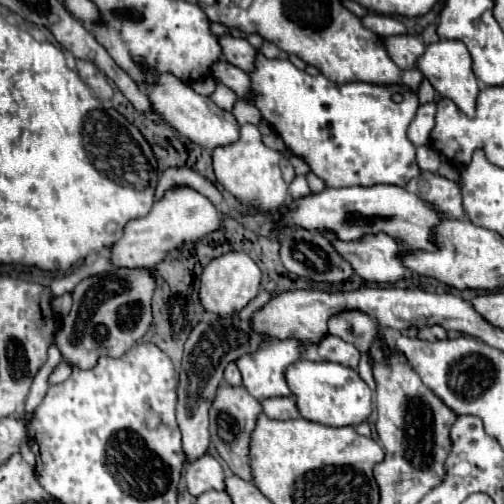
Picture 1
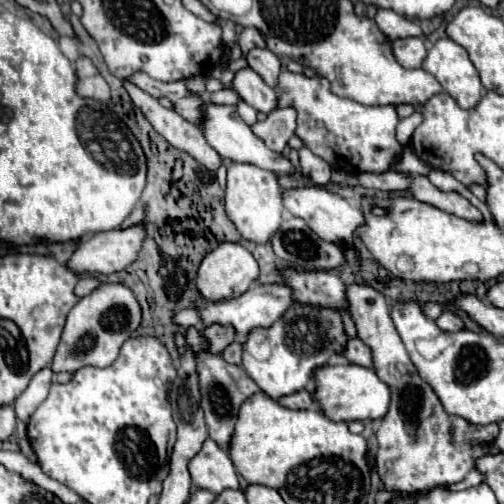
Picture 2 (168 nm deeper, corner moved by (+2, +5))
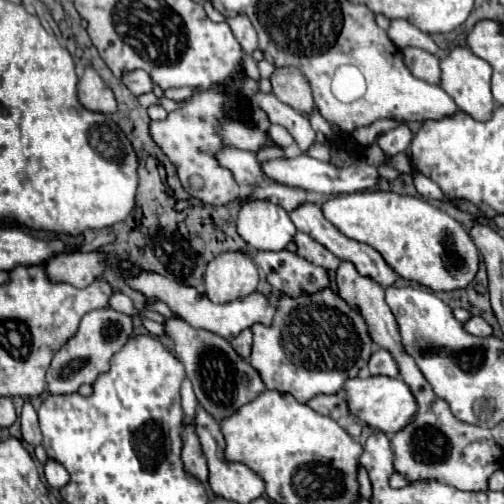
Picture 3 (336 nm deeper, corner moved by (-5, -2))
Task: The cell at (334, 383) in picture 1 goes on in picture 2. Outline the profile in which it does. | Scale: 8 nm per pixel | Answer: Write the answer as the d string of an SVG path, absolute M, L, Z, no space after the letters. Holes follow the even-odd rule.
M355 364L347 366L325 366L319 368L315 374L317 380L317 390L313 398L321 406L327 418L331 420L377 420L383 418L389 410L391 404L391 390L385 382L379 380L375 370L371 368L361 368Z

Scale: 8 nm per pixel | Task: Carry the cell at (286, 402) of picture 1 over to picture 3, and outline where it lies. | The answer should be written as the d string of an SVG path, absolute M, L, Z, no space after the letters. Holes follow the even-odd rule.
M344 393L316 395L306 405L312 407L316 413L328 415L332 419L340 419L340 417L346 417L348 415L348 405L346 405L346 399L344 399Z

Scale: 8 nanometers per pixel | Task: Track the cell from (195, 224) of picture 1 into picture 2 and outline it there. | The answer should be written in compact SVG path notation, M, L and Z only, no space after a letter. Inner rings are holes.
M143 224L127 230L99 232L91 240L81 242L65 266L75 274L113 274L137 258L145 238Z

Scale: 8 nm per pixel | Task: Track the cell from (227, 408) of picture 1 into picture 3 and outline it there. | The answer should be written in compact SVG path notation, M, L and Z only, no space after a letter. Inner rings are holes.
M166 319L164 327L166 335L176 345L178 359L186 367L186 375L194 385L194 393L198 397L200 407L204 407L216 421L228 419L242 405L250 403L252 399L256 399L256 395L266 389L258 371L248 361L238 357L226 339L204 329L194 329L182 319Z

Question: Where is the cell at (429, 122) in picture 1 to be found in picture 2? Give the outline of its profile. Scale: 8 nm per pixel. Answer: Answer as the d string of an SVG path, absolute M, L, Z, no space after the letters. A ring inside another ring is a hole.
M415 112L415 114L411 114L409 118L405 118L405 120L401 120L399 124L397 124L397 130L395 130L395 138L405 146L405 144L409 144L409 140L411 140L411 134L413 134L413 130L417 128L417 124L421 124L421 114L419 112Z

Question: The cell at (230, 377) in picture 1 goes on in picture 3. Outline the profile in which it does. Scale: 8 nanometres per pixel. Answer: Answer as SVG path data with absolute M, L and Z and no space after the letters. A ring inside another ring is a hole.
M244 329L236 339L230 341L230 345L234 347L234 351L236 351L242 359L248 359L250 349L252 349L252 331L250 331L250 329Z

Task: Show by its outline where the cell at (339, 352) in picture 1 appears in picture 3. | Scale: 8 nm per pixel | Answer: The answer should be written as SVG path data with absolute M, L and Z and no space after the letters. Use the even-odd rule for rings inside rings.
M378 349L378 351L374 351L374 353L370 355L368 369L370 369L370 375L398 377L398 367L396 367L394 359L390 357L390 353L384 351L384 349Z

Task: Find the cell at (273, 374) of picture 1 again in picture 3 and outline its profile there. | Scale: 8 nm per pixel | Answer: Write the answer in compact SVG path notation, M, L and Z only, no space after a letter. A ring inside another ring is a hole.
M322 289L298 299L284 293L272 293L270 301L278 307L270 327L254 325L254 345L250 365L260 373L266 389L290 393L298 403L306 403L314 395L332 395L342 391L348 377L356 377L368 363L374 343L368 337L366 323L360 313L348 307L344 299L330 289Z

